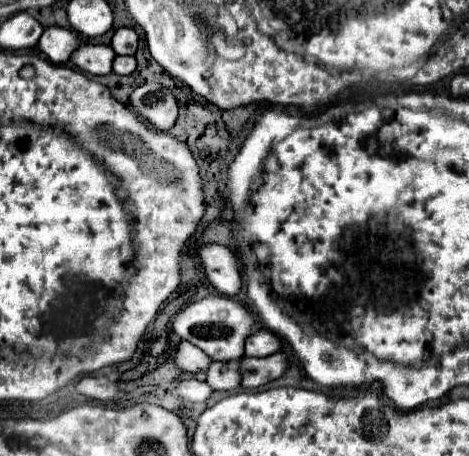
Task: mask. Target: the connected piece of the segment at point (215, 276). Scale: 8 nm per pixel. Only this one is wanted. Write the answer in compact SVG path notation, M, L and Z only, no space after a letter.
M206 245L200 249L202 267L208 281L224 295L234 297L242 289L242 275L238 257L230 247L224 245Z

